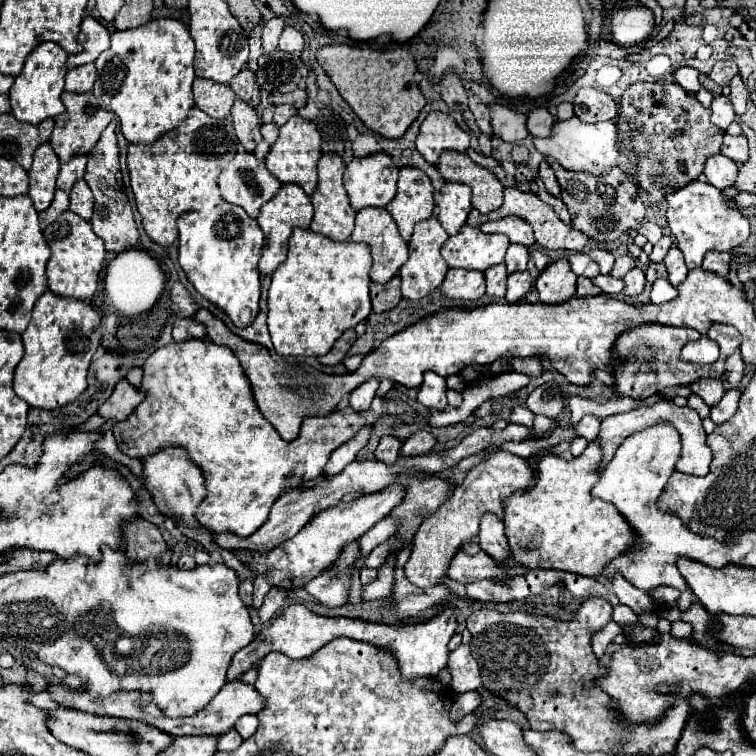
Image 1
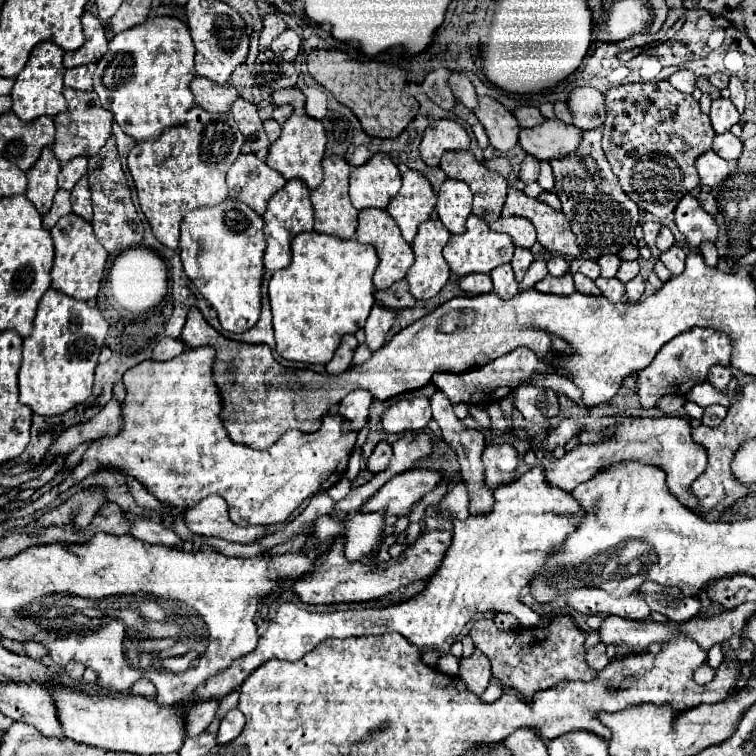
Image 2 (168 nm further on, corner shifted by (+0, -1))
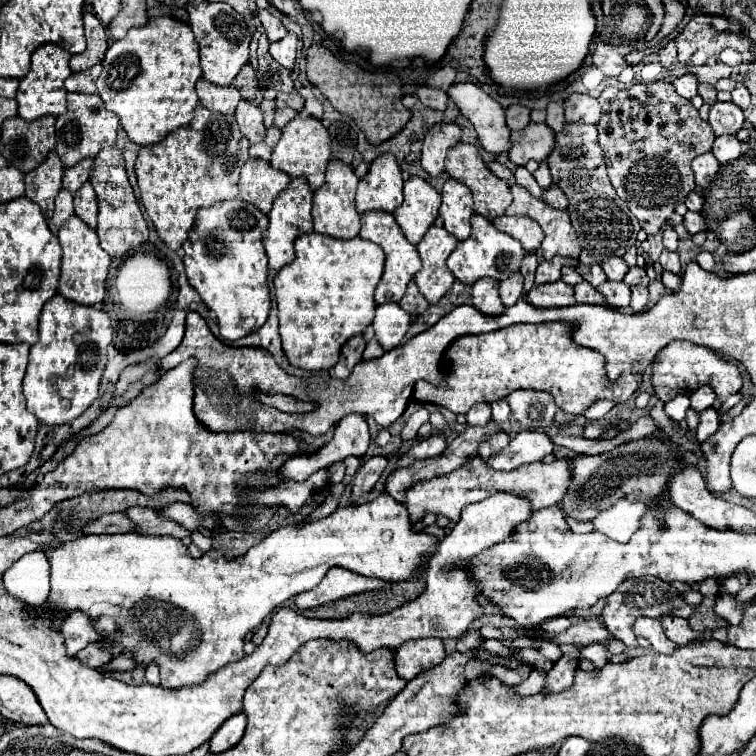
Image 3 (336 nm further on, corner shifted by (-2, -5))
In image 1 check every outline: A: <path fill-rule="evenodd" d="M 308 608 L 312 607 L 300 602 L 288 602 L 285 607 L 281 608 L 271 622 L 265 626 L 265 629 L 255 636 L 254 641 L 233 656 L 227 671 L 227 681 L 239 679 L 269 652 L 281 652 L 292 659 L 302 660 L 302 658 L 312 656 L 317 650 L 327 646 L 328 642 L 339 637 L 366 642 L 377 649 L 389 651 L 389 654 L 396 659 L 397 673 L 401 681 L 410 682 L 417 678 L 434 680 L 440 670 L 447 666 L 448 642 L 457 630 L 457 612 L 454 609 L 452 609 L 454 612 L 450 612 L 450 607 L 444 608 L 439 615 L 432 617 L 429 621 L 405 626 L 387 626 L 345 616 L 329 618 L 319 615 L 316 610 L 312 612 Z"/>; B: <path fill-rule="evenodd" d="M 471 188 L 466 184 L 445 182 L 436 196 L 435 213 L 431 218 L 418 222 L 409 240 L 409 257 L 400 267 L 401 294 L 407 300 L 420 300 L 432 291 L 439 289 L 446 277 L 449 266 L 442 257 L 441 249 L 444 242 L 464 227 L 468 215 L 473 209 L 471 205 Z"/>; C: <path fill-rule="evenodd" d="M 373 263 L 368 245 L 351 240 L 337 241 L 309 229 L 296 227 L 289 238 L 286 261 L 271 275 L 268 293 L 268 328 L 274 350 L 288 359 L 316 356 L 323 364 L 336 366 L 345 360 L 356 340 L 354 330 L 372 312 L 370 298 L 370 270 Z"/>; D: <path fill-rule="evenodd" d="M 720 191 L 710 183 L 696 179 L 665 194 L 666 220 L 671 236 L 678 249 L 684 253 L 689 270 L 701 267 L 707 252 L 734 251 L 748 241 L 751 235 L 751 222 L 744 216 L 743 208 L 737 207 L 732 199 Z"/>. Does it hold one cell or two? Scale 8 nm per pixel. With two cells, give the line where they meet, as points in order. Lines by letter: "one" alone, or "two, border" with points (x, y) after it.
A: one
B: two, border (434, 213), (441, 227), (449, 236)
C: two, border (353, 329), (347, 328), (326, 353), (317, 357)
D: one

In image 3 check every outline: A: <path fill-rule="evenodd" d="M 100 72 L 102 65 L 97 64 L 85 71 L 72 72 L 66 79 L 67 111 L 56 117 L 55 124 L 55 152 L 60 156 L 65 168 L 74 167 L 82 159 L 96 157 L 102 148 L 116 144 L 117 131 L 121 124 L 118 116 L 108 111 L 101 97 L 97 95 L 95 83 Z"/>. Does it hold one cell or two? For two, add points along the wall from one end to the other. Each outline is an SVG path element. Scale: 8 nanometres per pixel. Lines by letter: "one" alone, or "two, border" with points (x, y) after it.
A: two, border (67, 92), (82, 92), (96, 94)

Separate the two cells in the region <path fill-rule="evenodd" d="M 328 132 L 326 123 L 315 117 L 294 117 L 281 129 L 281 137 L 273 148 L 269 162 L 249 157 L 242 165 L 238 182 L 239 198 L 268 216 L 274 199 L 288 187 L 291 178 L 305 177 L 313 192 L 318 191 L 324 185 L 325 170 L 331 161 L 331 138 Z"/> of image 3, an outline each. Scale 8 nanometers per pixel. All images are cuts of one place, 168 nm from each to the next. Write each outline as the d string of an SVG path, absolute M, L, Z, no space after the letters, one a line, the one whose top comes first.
M297 116L281 129L281 137L273 148L269 165L290 178L305 177L313 192L325 182L325 170L331 161L331 138L326 123L311 116Z
M249 157L240 168L239 198L268 216L274 199L288 187L290 181L290 176L271 167L269 162Z

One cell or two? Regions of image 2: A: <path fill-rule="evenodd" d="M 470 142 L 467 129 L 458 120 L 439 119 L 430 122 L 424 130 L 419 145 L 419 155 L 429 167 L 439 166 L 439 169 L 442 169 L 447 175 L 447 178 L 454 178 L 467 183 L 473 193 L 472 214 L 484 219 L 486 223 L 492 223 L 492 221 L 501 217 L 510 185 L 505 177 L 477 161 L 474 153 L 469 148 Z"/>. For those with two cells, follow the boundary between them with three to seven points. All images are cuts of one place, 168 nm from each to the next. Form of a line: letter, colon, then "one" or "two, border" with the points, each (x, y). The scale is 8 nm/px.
A: two, border (468, 149), (445, 151), (441, 155), (439, 165)

